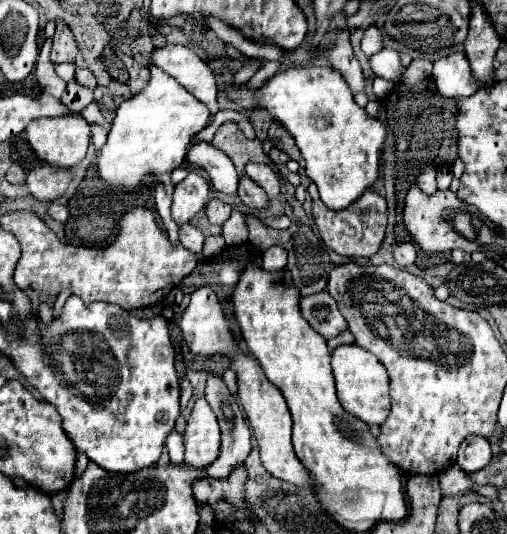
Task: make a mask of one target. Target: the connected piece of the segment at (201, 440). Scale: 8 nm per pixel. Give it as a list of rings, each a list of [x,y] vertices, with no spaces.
[[[198,398],[184,432],[186,458],[192,468],[206,468],[220,456],[220,428],[206,398]]]

